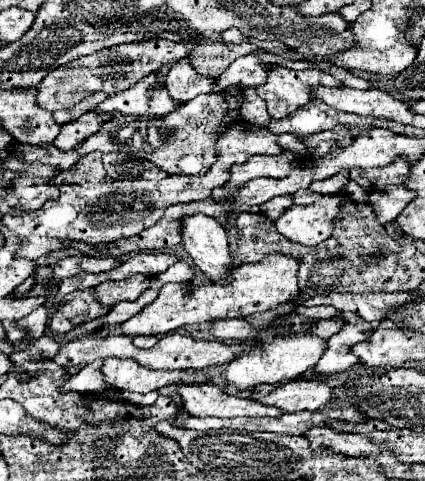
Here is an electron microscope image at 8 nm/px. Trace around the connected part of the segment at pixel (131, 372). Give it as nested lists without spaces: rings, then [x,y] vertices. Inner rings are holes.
[[[106,358],[102,366],[106,384],[112,388],[124,388],[130,392],[152,392],[170,384],[204,384],[208,382],[206,372],[196,370],[150,370],[134,360]]]

